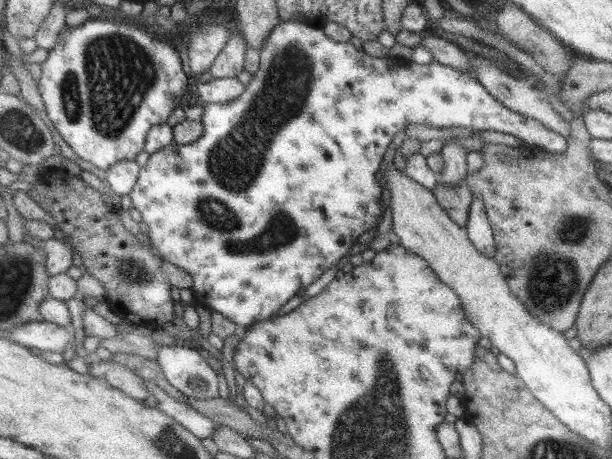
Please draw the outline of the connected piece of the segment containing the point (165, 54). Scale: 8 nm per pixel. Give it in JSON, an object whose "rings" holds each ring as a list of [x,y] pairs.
{"rings":[[[89,18],[83,24],[79,26],[64,26],[64,28],[58,33],[57,41],[55,45],[47,51],[47,57],[40,64],[41,74],[40,78],[36,79],[37,91],[39,96],[45,105],[45,114],[49,119],[49,122],[53,124],[55,130],[65,141],[65,143],[73,150],[73,152],[82,160],[90,162],[95,167],[106,171],[109,167],[117,161],[131,161],[134,160],[137,153],[144,150],[144,137],[151,126],[155,124],[165,123],[167,116],[171,114],[173,108],[177,107],[175,98],[177,96],[183,96],[186,93],[187,74],[183,71],[179,54],[175,51],[175,48],[167,42],[153,38],[151,35],[151,28],[145,25],[129,25],[121,21],[111,20],[99,20],[98,18]]]}

